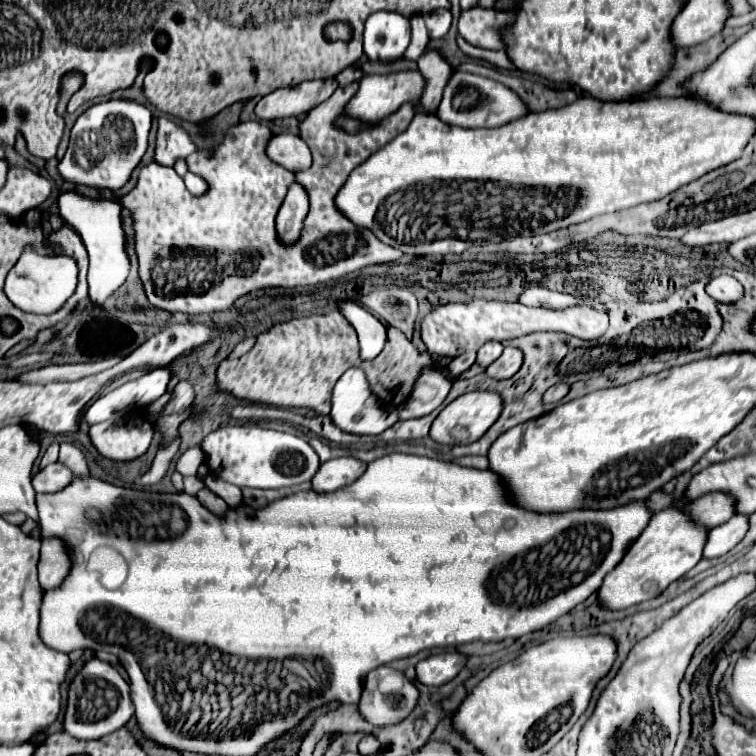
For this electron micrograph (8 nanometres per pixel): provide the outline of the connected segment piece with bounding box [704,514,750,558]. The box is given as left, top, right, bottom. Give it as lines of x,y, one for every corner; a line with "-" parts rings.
736,514
736,518
712,528
712,534
708,534
708,546
704,546
704,558
718,558
730,552
746,536
748,526
750,516

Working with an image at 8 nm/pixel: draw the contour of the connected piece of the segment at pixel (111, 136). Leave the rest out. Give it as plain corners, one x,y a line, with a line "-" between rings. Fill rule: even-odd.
120,98
90,106
84,114
78,116
72,128
70,146
66,150
66,156
58,164
60,174
64,176
64,180
74,184
120,190
126,184
126,180
130,180
132,170
138,166
148,148
150,122
150,110
134,100
-
82,138
94,138
94,142
86,144

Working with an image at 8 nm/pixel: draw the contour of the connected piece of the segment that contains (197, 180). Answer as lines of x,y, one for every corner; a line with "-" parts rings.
188,172
188,174
184,176
184,182
186,182
186,188
188,188
194,196
200,196
200,194
206,190
206,184
202,184
202,178
196,176
196,174
192,174
192,172

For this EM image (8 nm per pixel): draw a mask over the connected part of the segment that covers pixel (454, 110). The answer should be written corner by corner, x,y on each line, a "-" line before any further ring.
452,70
450,80
444,86
442,102
440,102
436,116
440,120
444,120
446,124
460,126
460,128
496,128
496,126
508,124
524,114
526,114
524,102
512,90
508,90
504,84
484,78
484,76

